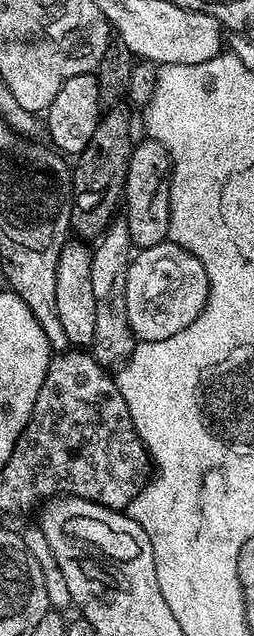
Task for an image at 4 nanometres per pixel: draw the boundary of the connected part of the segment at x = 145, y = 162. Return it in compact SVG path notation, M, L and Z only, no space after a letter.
M150 137L136 142L131 149L128 161L127 182L125 188L125 222L132 244L136 248L152 247L168 242L169 233L169 193L171 192L171 158L161 145L161 141Z

